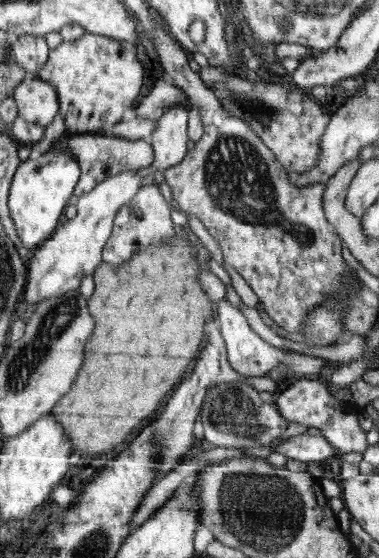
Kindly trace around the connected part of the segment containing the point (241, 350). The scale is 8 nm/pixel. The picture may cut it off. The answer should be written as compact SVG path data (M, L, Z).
M227 297L217 305L217 317L221 322L220 333L226 343L228 360L231 362L232 368L245 377L267 376L271 369L275 369L279 365L283 366L284 369L291 369L295 373L315 377L326 365L323 358L308 356L299 352L286 352L263 341L257 333L253 332L239 308L231 305Z

